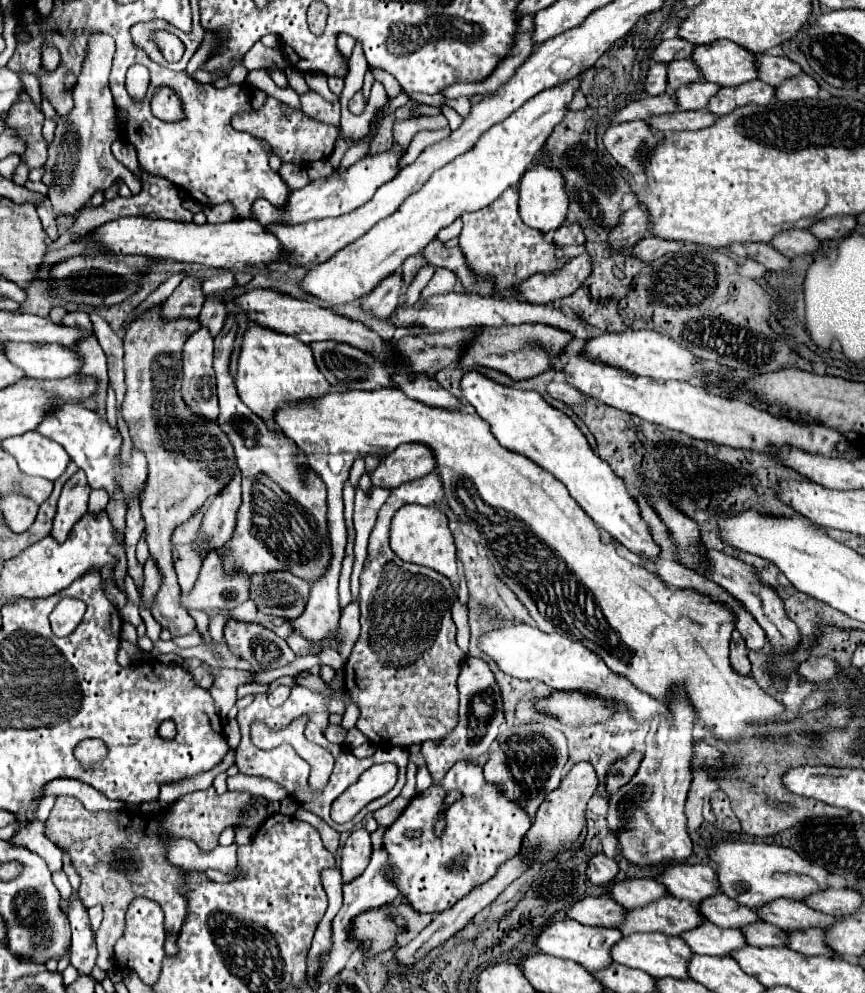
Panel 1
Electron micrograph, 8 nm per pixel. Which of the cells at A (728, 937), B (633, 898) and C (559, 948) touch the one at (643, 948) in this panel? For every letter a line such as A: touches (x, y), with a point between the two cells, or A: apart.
A: touches (687, 944)
B: apart
C: touches (611, 949)

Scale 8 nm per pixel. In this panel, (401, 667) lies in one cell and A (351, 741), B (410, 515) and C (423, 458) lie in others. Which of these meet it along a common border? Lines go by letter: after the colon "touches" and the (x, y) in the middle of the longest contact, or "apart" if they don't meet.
A: touches (362, 732)
B: touches (412, 562)
C: touches (413, 479)

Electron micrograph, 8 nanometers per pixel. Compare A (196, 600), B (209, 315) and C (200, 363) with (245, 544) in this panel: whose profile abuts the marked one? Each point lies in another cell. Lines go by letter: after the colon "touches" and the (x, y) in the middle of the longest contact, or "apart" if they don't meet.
A: touches (232, 569)
B: touches (222, 326)
C: touches (215, 378)

